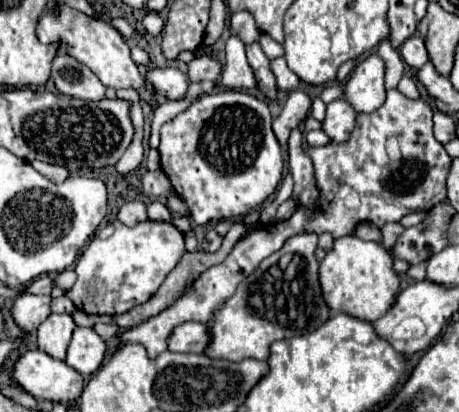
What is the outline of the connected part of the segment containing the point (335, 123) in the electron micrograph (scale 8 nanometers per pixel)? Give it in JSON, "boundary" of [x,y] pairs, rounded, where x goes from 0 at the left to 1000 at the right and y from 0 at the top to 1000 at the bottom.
{"boundary":[[[728,243],[715,252],[710,286],[702,296],[702,320],[719,335],[723,350],[754,345],[767,325],[776,272],[754,243]]]}

